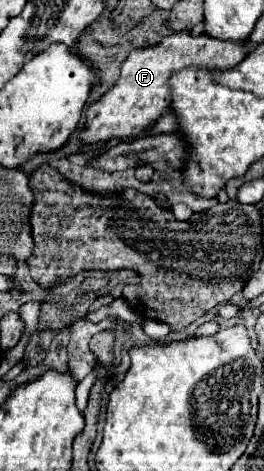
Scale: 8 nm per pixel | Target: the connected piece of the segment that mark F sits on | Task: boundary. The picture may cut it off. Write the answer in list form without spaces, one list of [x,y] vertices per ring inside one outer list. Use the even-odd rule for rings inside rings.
[[[178,31],[166,35],[160,43],[152,47],[134,49],[122,63],[122,75],[118,83],[86,113],[86,129],[80,133],[84,143],[108,141],[114,137],[132,137],[154,123],[170,107],[170,77],[188,67],[200,65],[208,69],[224,69],[238,65],[248,55],[248,41],[220,41],[206,33],[192,35],[190,31]]]

